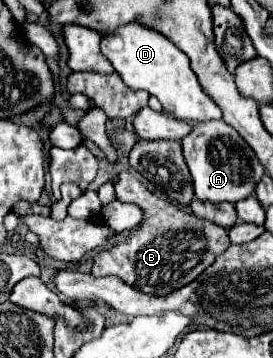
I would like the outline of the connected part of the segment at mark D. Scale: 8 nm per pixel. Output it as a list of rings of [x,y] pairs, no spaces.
[[[128,22],[118,26],[114,32],[104,34],[100,40],[100,50],[120,74],[122,82],[126,82],[132,90],[146,90],[156,96],[164,110],[174,118],[188,122],[222,118],[220,108],[202,92],[196,74],[190,70],[188,58],[160,32],[154,32],[140,22]]]

